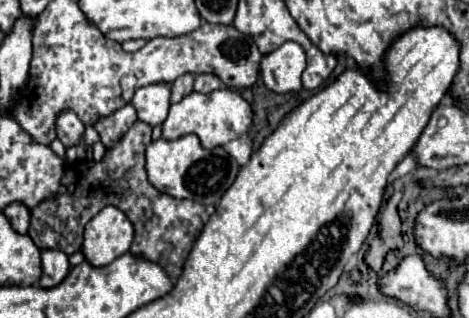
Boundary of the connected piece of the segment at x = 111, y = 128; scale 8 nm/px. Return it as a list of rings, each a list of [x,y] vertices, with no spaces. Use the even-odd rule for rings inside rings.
[[[126,103],[122,109],[116,109],[114,113],[106,117],[98,117],[94,123],[94,129],[100,133],[100,141],[110,147],[112,141],[118,141],[136,121],[136,109],[132,103]]]

